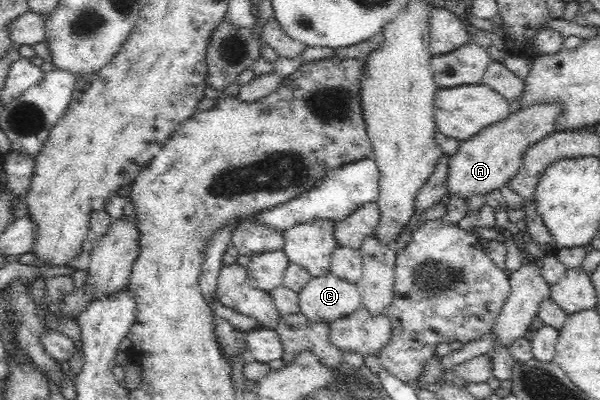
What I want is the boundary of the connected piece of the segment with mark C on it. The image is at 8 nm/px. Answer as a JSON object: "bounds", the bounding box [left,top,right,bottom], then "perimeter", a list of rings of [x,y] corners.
{"bounds":[299,272,362,324],"perimeter":[[[332,272],[324,276],[311,277],[299,292],[299,313],[305,315],[310,322],[324,319],[329,324],[332,320],[350,315],[361,307],[362,297],[358,292],[357,284],[344,280]]]}

